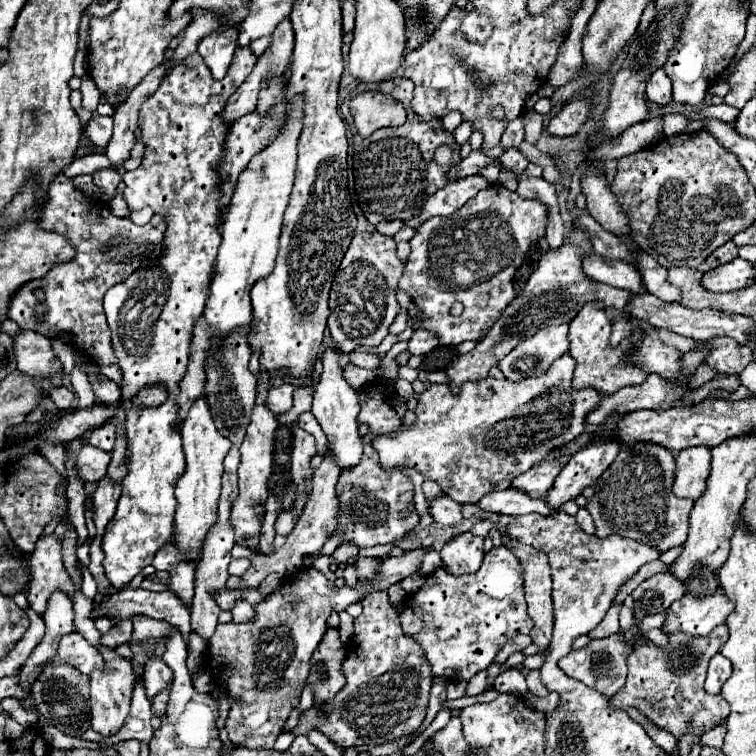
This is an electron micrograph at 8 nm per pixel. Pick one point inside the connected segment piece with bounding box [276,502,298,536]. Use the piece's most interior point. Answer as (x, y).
(286, 521)

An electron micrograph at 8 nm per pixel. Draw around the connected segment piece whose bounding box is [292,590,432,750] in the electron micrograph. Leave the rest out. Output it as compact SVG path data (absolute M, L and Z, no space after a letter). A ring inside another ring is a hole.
M372 592L362 602L364 612L354 620L354 636L346 646L346 660L342 666L342 674L346 676L344 688L324 702L322 706L312 706L310 710L300 714L298 726L292 730L294 736L308 734L310 730L320 730L328 736L328 740L340 748L350 746L362 746L362 744L386 744L394 742L406 734L412 734L426 718L428 708L428 696L432 688L432 670L430 664L424 660L424 652L420 652L420 646L416 640L404 636L400 622L398 622L398 610L390 606L388 594Z

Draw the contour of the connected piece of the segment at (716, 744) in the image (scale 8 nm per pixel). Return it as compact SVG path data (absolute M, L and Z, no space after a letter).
M720 724L720 726L704 732L702 738L700 738L700 742L702 742L704 746L712 746L712 748L718 748L718 750L720 750L720 748L722 748L724 734L726 734L726 728L724 728L724 724Z

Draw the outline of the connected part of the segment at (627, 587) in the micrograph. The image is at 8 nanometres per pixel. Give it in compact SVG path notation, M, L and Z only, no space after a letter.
M659 559L652 560L652 562L648 562L648 564L644 564L624 586L620 586L620 590L618 590L618 594L614 596L614 600L612 600L612 604L622 604L624 602L624 598L634 590L634 588L638 587L646 578L650 578L657 573L670 572L670 566L664 566Z

